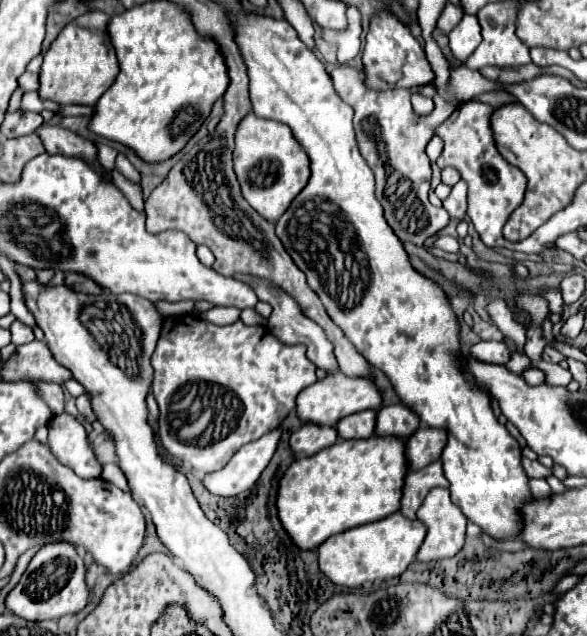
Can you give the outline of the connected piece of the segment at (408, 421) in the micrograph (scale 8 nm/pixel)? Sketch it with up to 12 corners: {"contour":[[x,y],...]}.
{"contour":[[407,405],[377,413],[375,435],[411,437],[419,417]]}

